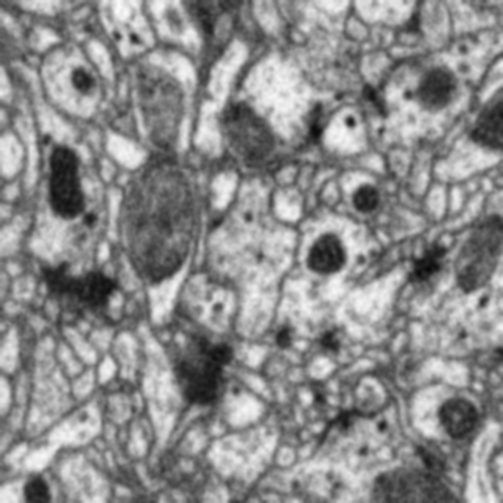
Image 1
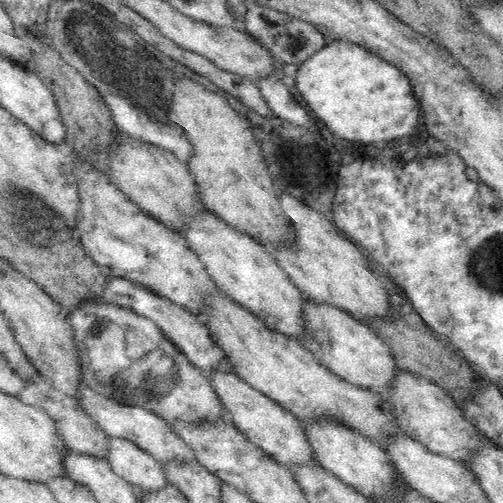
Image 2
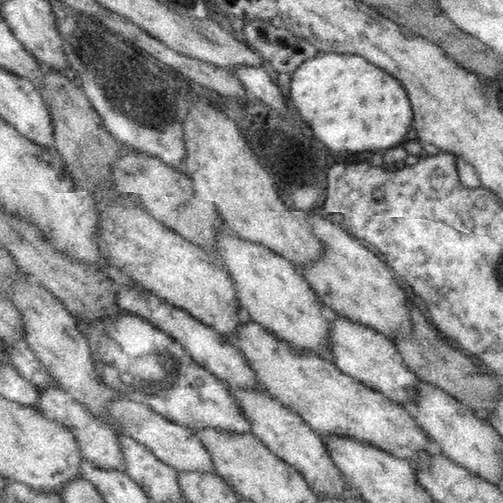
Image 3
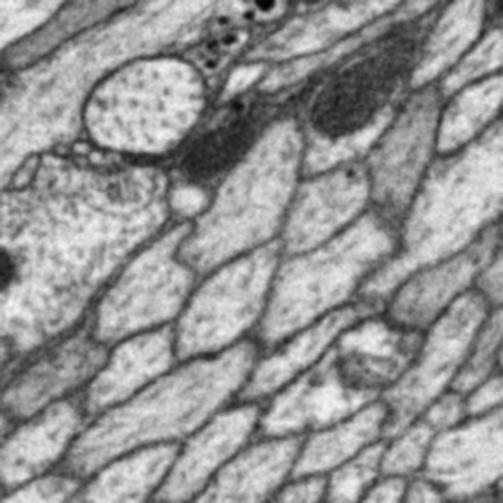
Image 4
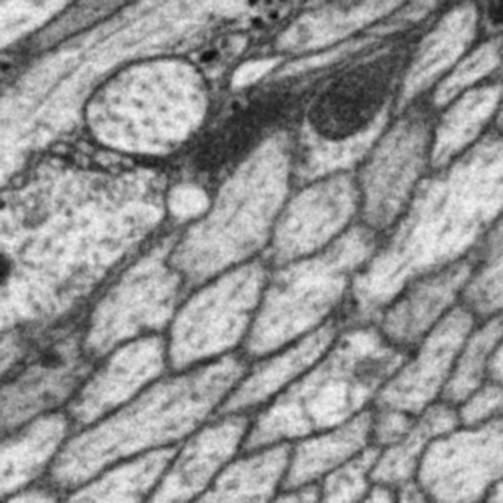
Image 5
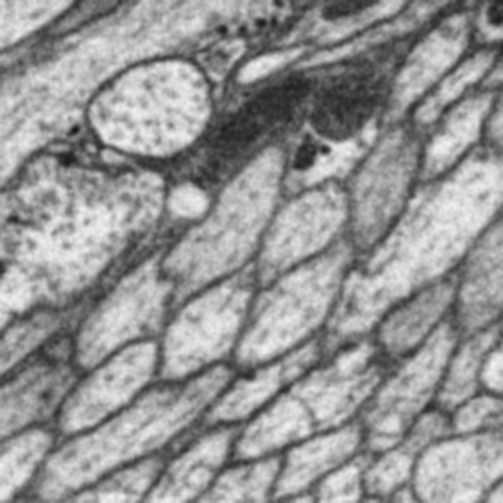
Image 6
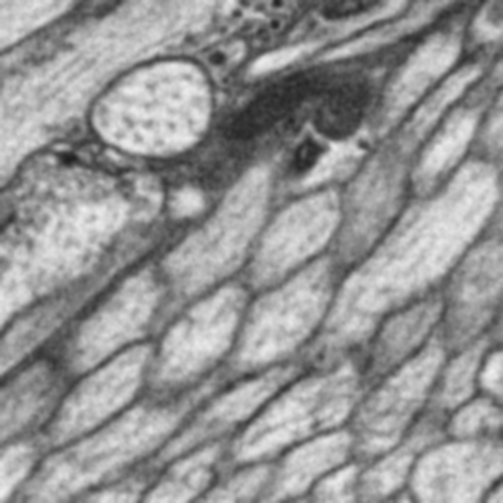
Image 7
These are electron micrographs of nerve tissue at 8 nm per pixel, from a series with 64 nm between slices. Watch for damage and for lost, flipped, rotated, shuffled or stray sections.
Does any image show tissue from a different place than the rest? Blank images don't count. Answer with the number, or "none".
1

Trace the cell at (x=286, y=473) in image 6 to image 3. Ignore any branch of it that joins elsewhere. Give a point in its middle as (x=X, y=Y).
(x=174, y=445)

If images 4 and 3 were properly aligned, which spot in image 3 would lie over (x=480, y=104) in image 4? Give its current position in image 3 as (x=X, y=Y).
(x=12, y=102)

